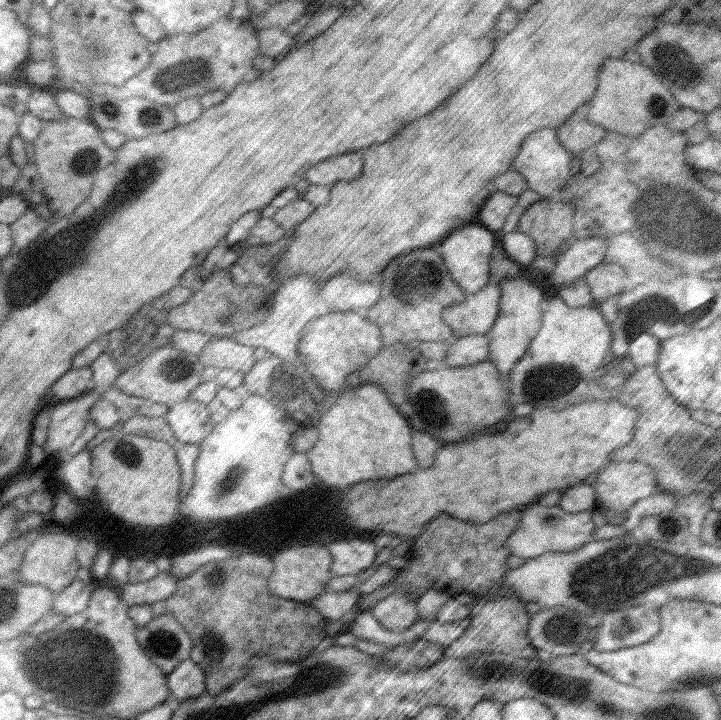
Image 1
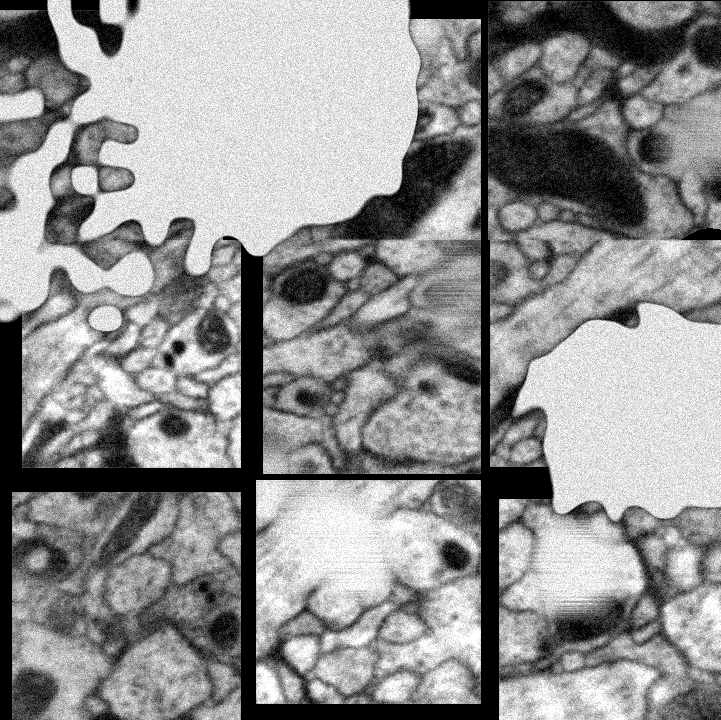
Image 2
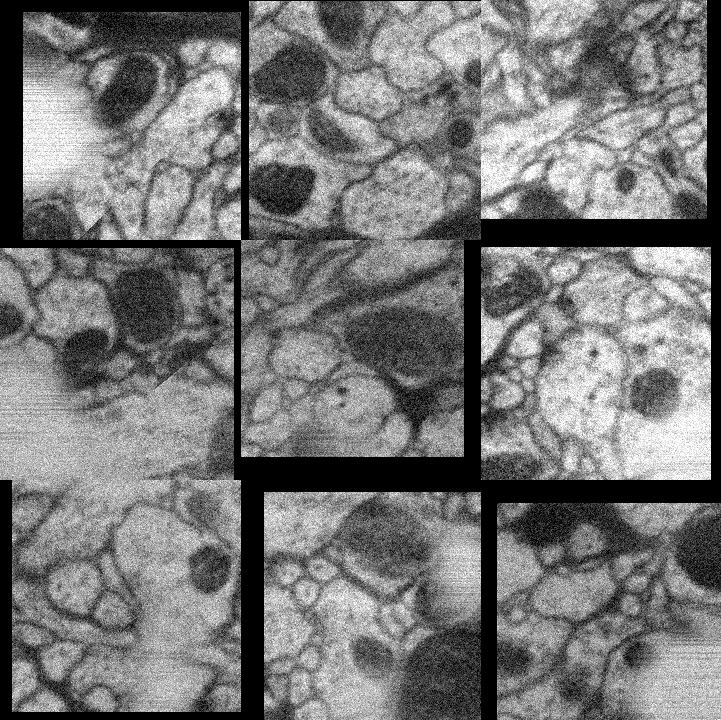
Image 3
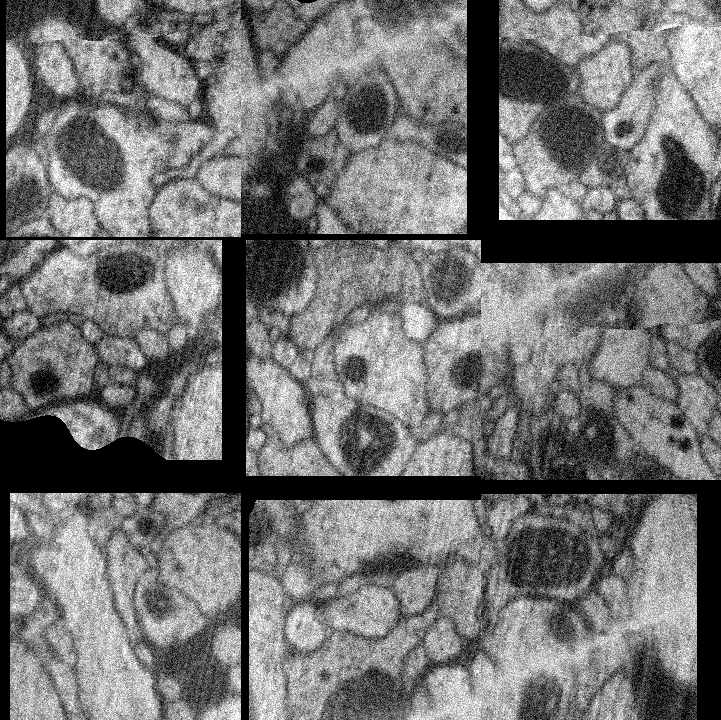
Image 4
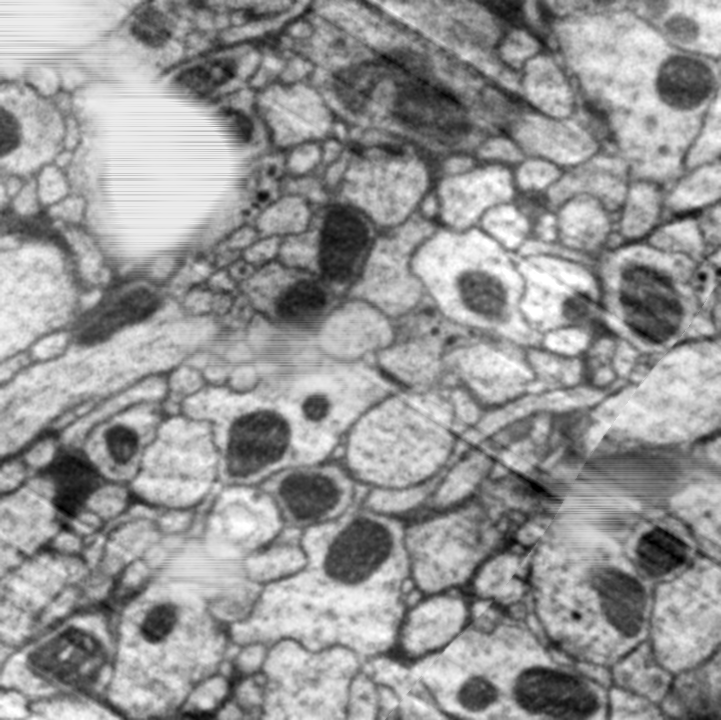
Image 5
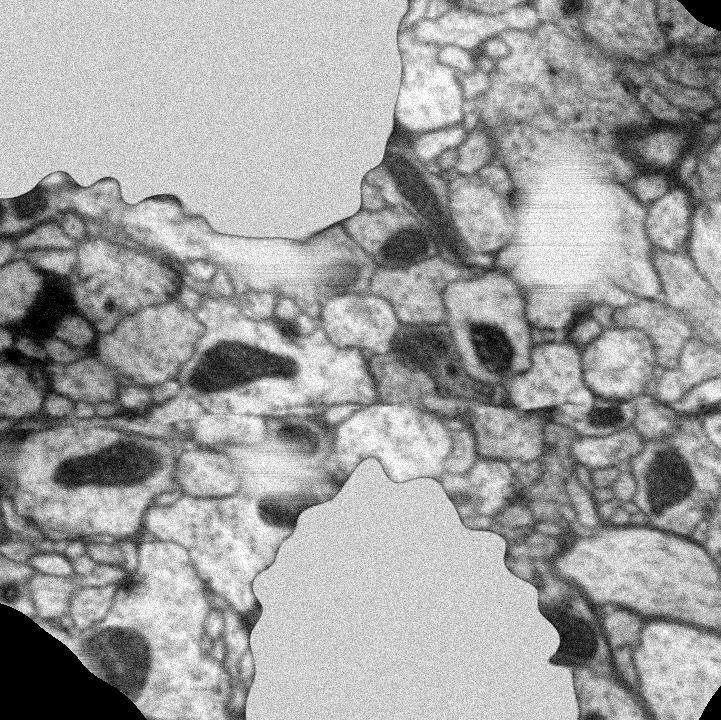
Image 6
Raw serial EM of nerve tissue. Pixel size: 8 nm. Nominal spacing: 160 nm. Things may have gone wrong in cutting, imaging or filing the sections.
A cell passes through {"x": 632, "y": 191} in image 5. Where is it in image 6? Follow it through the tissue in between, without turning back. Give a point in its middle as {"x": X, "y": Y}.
{"x": 699, "y": 361}

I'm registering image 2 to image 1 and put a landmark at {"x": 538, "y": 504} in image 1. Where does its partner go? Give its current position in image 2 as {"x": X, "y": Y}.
{"x": 304, "y": 270}

